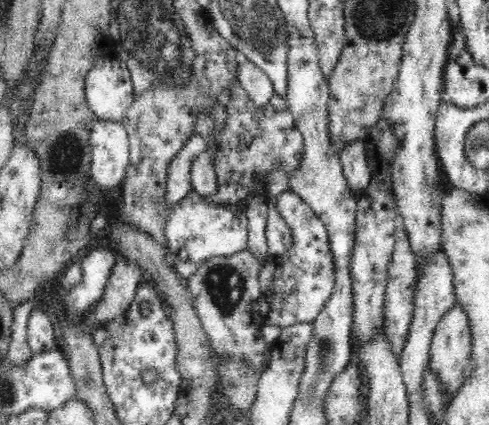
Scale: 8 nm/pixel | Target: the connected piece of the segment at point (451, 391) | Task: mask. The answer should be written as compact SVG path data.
M459 301L438 320L437 326L434 328L433 338L430 346L430 364L429 366L437 377L443 383L443 393L447 397L447 406L450 400L456 395L456 392L461 388L465 377L469 372L469 363L472 355L472 336L469 326L469 317L463 309L463 305Z

